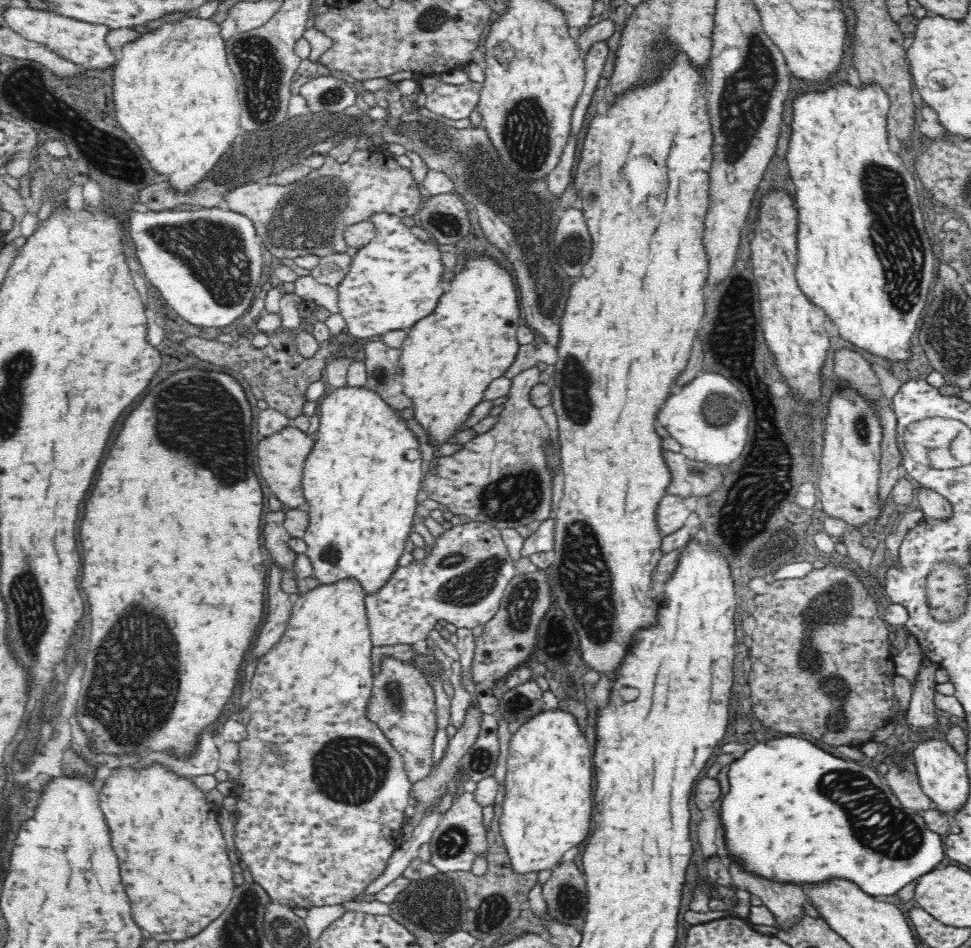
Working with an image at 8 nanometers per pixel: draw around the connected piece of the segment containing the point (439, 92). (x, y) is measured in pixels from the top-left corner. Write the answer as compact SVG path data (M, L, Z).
M468 81L466 84L441 84L426 96L425 108L450 120L469 118L477 108L483 84Z

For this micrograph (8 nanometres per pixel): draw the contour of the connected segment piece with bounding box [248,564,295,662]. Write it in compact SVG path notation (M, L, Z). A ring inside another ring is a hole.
M272 564L268 568L268 606L266 606L266 618L260 626L260 632L256 636L254 648L250 650L250 662L254 658L264 656L286 632L288 620L292 616L294 598L281 590L281 581L285 577L284 569Z

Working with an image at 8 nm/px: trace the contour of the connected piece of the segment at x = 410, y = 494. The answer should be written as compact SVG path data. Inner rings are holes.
M350 385L339 388L330 387L330 392L325 394L326 398L318 404L320 406L320 424L317 430L317 438L303 466L303 493L309 506L309 525L303 539L307 546L306 555L312 563L312 567L314 567L312 576L317 578L320 584L334 584L334 582L340 582L340 580L356 580L360 582L368 596L368 594L380 592L380 588L384 588L384 584L392 576L392 572L396 572L396 568L399 568L398 562L403 555L406 540L409 539L408 534L410 534L413 522L420 512L419 500L422 496L418 491L421 488L420 482L422 482L422 456L419 455L414 460L408 460L406 452L408 450L420 450L422 445L416 439L412 429L406 425L406 421L398 414L398 410L392 409L378 393L368 389L366 385L364 387L350 387Z

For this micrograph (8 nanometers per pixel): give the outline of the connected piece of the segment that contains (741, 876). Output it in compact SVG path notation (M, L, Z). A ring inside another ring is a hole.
M736 861L730 863L729 874L731 874L731 884L734 888L747 890L761 898L763 904L776 917L778 930L789 929L799 921L800 917L806 916L802 912L802 906L809 901L809 898L802 892L800 886L760 878L742 870Z

